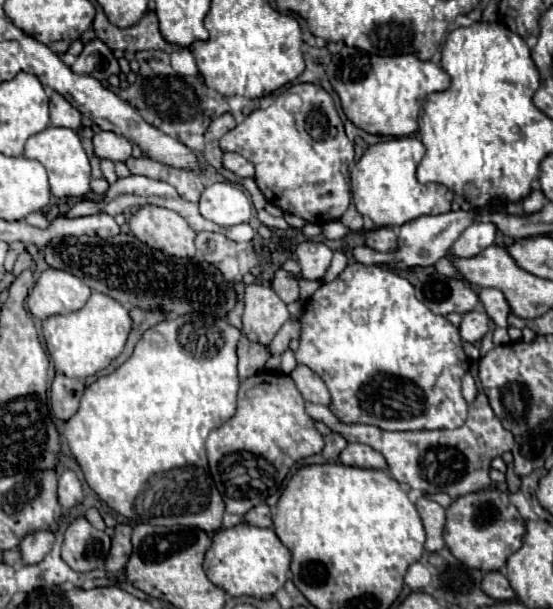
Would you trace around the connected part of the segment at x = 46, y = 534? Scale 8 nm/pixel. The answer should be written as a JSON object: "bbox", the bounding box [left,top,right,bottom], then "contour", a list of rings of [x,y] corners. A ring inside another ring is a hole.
{"bbox":[19,531,55,565],"contour":[[[35,531],[35,533],[29,533],[27,537],[23,537],[23,541],[19,543],[21,563],[23,565],[39,563],[51,551],[53,539],[55,539],[55,535],[51,531]]]}

